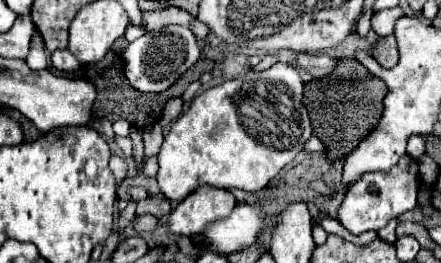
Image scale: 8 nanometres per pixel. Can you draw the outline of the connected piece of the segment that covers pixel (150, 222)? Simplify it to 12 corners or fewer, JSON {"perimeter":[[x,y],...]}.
{"perimeter":[[136,216],[132,226],[138,234],[152,232],[158,224],[156,216]]}

